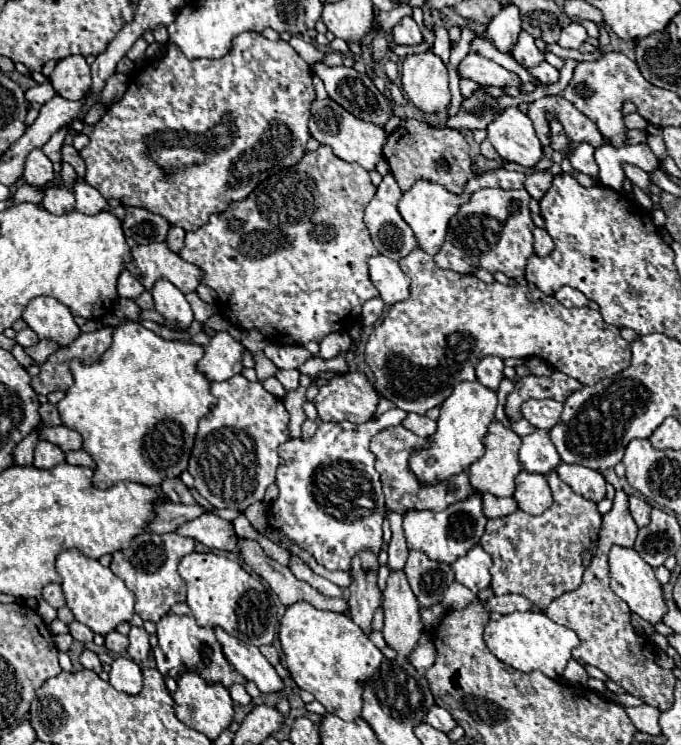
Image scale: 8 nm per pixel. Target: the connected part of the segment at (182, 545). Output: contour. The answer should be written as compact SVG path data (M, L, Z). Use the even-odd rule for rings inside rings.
M145 531L143 535L135 537L131 547L117 551L113 555L113 563L109 565L111 571L125 581L125 585L131 589L131 593L137 597L135 613L143 621L157 623L175 603L185 601L185 581L177 573L179 561L189 555L195 547L195 541L191 537L181 537L177 533L151 533Z

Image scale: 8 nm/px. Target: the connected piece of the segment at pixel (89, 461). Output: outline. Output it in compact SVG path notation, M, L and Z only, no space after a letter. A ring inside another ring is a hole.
M83 449L69 451L67 453L67 463L71 463L71 465L85 465L85 467L93 467L95 465L93 457L87 451L83 451Z

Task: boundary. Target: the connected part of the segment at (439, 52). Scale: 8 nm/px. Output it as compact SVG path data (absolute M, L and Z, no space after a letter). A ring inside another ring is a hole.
M438 27L435 30L435 41L431 49L438 57L441 58L445 65L449 63L451 45L449 33L445 27Z

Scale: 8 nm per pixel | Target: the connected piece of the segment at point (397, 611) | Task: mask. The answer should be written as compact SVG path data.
M391 571L387 587L383 591L385 627L383 637L389 647L407 657L423 631L421 607L415 593L409 587L405 571Z

